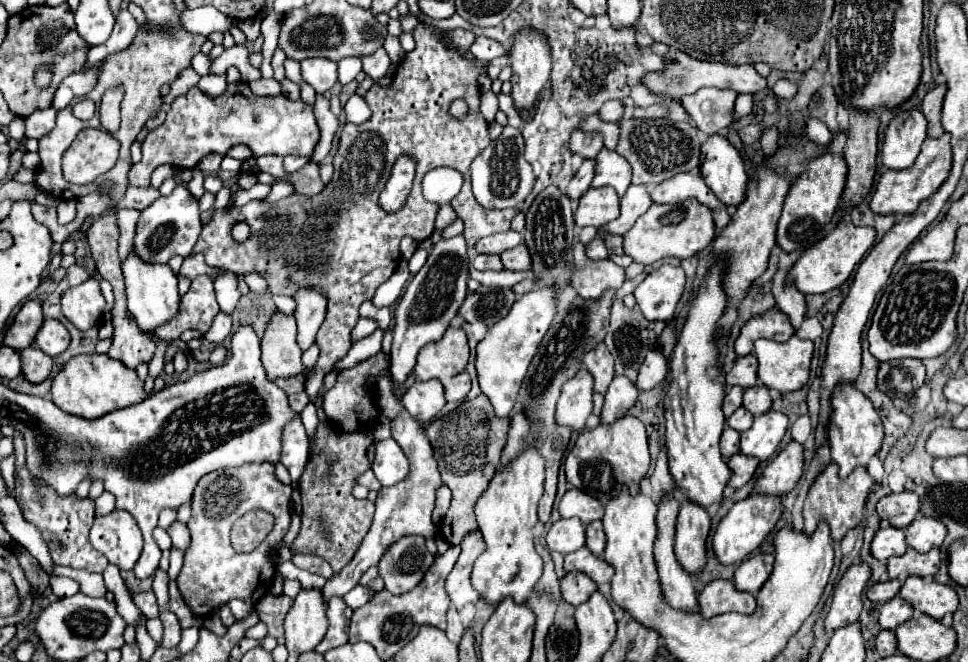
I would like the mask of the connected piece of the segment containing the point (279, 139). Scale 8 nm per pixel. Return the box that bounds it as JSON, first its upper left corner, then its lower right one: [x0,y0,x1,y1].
[130,82,320,188]

